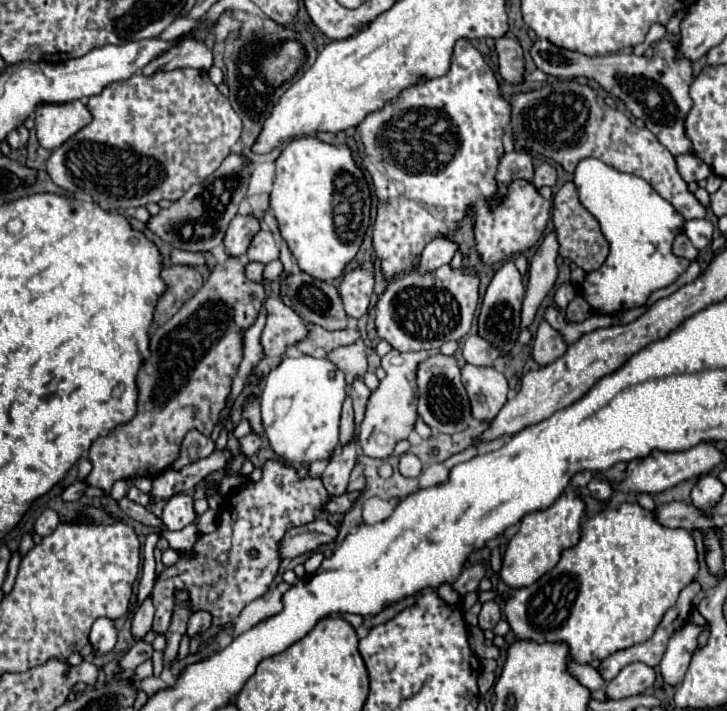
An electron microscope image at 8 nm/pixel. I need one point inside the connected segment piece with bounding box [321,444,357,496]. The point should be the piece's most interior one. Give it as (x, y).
(335, 478)

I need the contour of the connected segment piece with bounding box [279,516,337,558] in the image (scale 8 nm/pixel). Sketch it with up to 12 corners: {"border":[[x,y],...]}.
{"border":[[325,516],[287,530],[281,558],[315,552],[337,538]]}

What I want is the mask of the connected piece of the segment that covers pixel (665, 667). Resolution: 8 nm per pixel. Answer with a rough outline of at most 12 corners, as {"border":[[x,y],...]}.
{"border":[[689,622],[667,644],[659,664],[663,680],[675,686],[709,624]]}

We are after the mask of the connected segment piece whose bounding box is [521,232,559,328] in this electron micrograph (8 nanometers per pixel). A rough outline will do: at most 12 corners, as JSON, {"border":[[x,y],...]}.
{"border":[[555,232],[543,238],[531,260],[521,312],[533,322],[541,300],[557,280]]}

